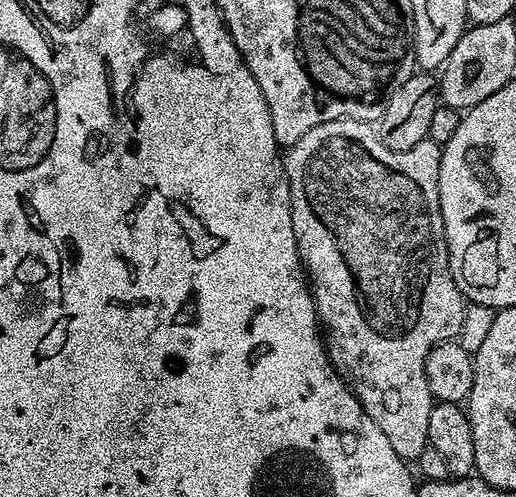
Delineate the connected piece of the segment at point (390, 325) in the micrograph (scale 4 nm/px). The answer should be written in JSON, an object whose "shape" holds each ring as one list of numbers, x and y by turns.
{"shape":[[332,120,323,122,299,142,288,145,284,153,285,173,291,190,291,222,295,230,295,242,301,255,301,266,305,269,308,283,313,293,313,303,317,306,317,318,323,329,325,350,329,354,337,375,349,385,353,391,353,397,360,402,363,410,383,430,383,434,391,441,395,454,406,462,415,462,419,454,429,447,429,435,427,426,431,419,431,410,435,403,431,390,427,386,427,374,425,363,427,354,437,344,445,340,457,340,463,330,463,314,467,307,467,301,461,294,460,286,449,269,449,251,447,250,447,238,443,230,443,214,439,206,439,162,441,161,442,145,426,138,411,150,387,150,383,142,377,137,376,131,364,120]]}

